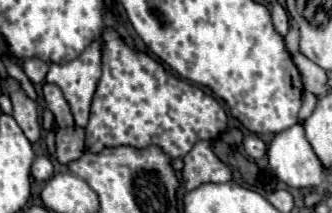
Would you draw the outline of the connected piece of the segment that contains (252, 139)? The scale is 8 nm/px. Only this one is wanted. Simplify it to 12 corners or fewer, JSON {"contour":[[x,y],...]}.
{"contour":[[255,134],[243,140],[245,152],[255,160],[267,152],[263,140]]}

